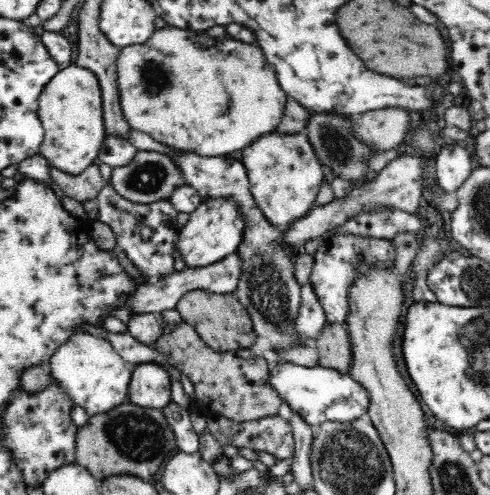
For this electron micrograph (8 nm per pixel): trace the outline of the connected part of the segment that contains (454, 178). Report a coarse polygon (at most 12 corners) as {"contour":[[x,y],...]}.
{"contour":[[450,143],[435,156],[440,188],[460,188],[473,171],[473,153]]}

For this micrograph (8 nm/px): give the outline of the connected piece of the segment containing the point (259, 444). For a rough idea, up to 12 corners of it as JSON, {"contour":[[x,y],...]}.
{"contour":[[277,415],[244,423],[218,417],[207,429],[222,446],[290,459],[295,439]]}

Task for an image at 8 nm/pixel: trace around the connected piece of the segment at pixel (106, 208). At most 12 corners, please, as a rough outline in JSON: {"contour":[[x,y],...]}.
{"contour":[[110,182],[98,220],[150,282],[174,272],[169,199],[126,200]]}

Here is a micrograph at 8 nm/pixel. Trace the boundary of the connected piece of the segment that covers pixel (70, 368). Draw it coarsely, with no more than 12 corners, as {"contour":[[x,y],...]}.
{"contour":[[104,337],[57,348],[51,378],[89,416],[129,402],[133,367]]}

